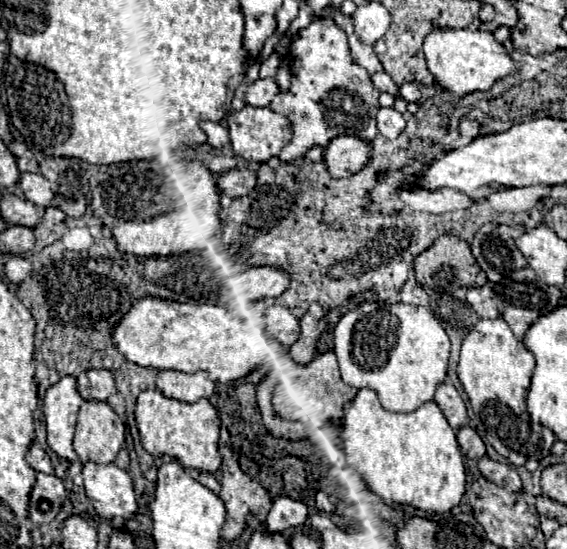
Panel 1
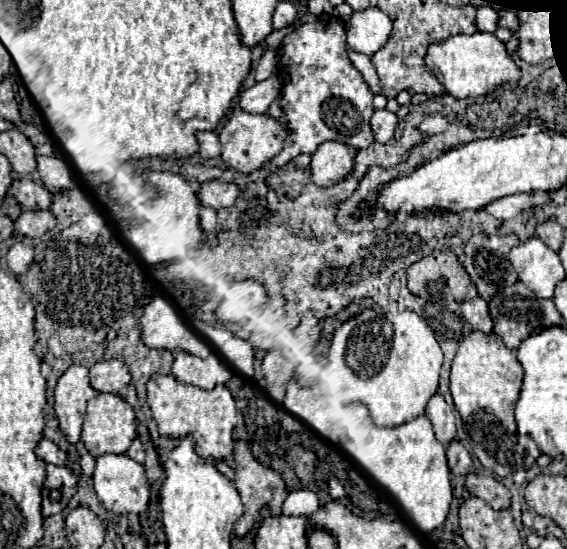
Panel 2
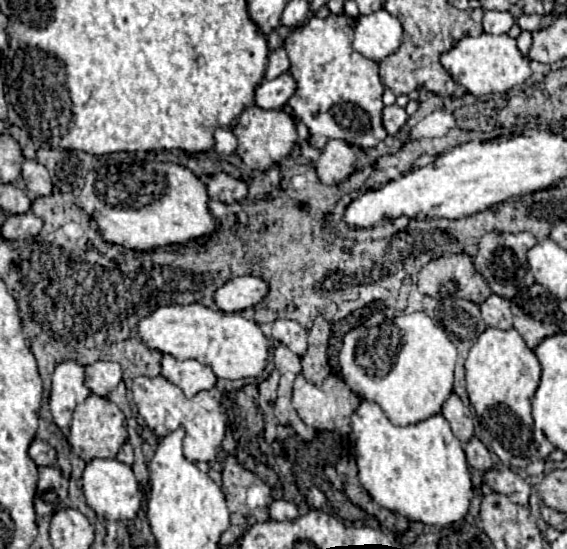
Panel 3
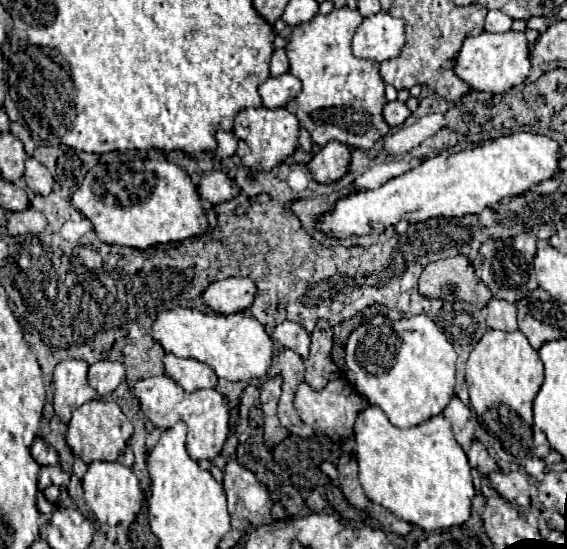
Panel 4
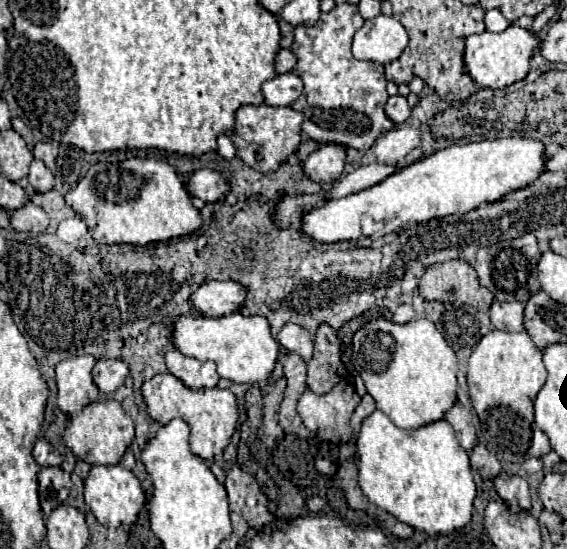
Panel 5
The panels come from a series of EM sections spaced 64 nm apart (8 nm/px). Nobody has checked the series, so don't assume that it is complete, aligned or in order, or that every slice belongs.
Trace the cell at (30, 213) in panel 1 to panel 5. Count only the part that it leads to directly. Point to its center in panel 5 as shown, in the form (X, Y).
(8, 194)

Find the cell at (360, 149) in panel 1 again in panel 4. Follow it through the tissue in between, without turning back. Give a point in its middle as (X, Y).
(328, 166)

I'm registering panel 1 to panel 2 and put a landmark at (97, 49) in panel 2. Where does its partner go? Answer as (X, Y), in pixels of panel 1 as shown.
(109, 55)

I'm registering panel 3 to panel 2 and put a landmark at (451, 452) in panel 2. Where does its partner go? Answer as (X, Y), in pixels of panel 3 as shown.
(468, 445)

